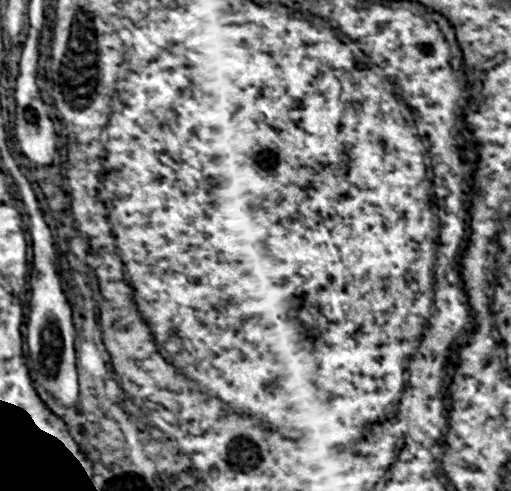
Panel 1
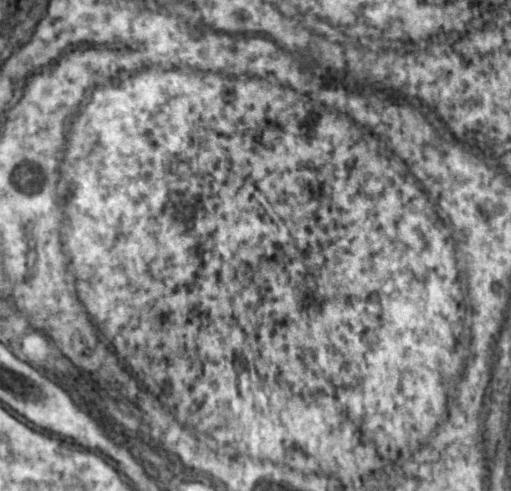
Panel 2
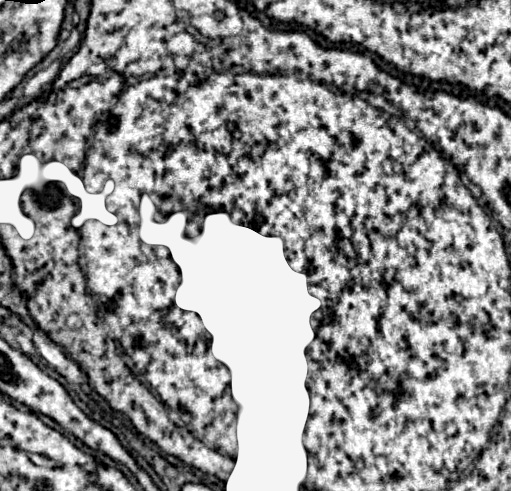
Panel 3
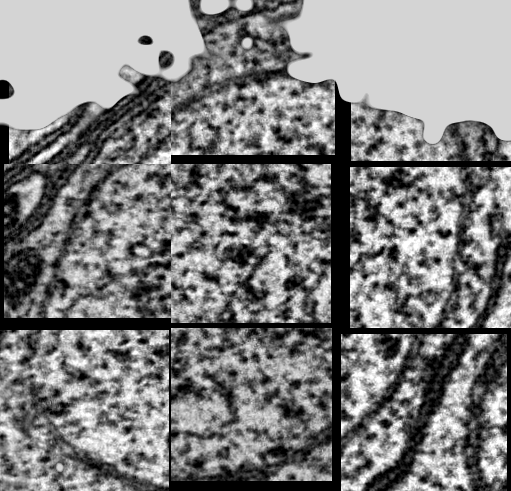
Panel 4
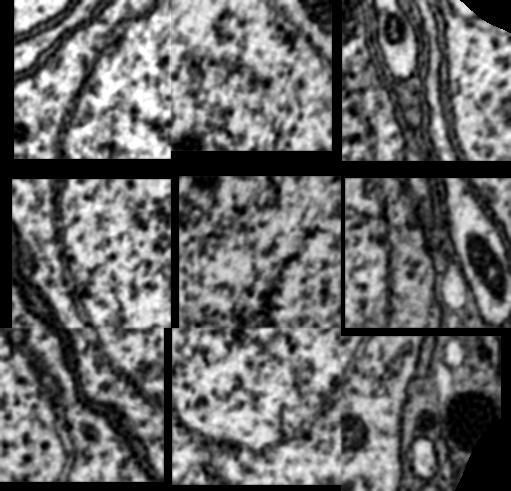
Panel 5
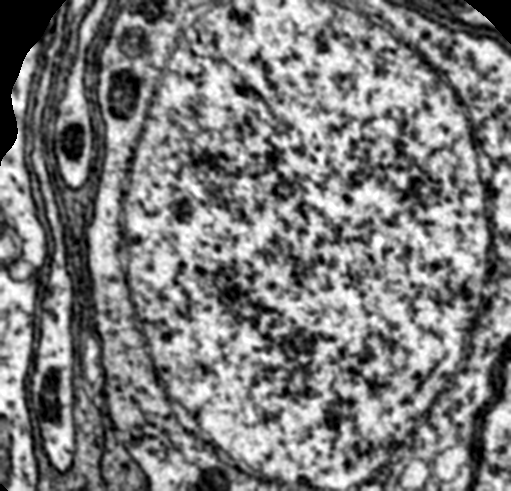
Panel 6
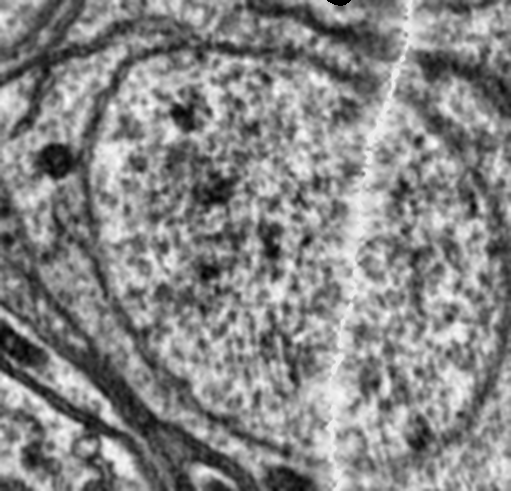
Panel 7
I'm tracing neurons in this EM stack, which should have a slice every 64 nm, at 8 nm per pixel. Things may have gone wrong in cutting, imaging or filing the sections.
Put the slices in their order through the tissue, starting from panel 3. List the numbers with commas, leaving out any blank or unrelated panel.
3, 6, 7, 4, 2, 5, 1

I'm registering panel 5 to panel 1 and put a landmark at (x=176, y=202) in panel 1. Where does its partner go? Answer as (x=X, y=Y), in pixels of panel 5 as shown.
(x=309, y=183)

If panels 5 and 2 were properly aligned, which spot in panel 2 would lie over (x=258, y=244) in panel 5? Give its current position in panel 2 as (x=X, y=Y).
(x=229, y=274)

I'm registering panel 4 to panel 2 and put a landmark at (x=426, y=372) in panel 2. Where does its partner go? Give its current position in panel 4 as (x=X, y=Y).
(x=138, y=444)

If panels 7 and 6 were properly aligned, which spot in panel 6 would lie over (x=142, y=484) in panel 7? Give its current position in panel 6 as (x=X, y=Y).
(x=30, y=203)

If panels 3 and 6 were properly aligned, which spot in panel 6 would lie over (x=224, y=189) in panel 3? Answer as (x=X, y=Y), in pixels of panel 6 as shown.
(x=327, y=352)

